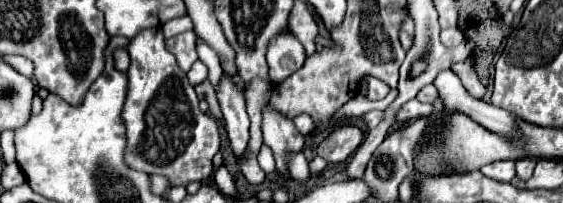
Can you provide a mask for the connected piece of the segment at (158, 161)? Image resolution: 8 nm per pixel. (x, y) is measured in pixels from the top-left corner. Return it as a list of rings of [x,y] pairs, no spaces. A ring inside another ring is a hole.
[[[146,28],[138,32],[138,36],[130,38],[128,42],[128,54],[130,54],[130,70],[128,70],[128,96],[126,106],[122,112],[124,124],[126,124],[126,150],[124,158],[132,168],[138,168],[142,172],[150,174],[164,174],[170,178],[170,186],[186,186],[194,180],[208,180],[212,174],[212,158],[220,150],[220,128],[218,122],[200,112],[198,98],[194,88],[190,86],[186,74],[178,68],[178,62],[172,52],[166,50],[166,38],[160,28]]]

